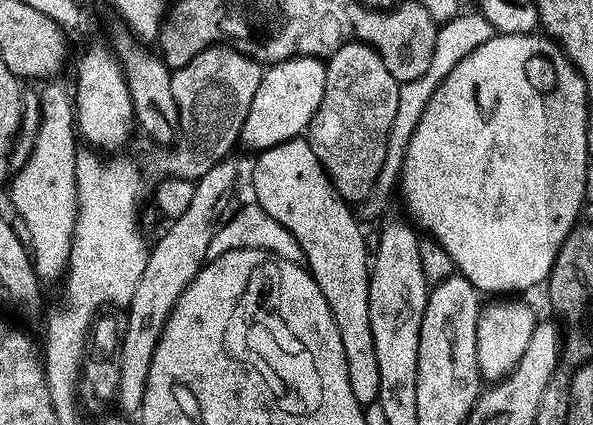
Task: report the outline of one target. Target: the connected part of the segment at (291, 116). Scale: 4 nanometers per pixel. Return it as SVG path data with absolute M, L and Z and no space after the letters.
M292 57L268 66L262 72L255 99L251 99L251 111L247 111L240 144L260 151L300 138L308 130L315 111L319 111L319 103L323 103L325 66L320 57Z

